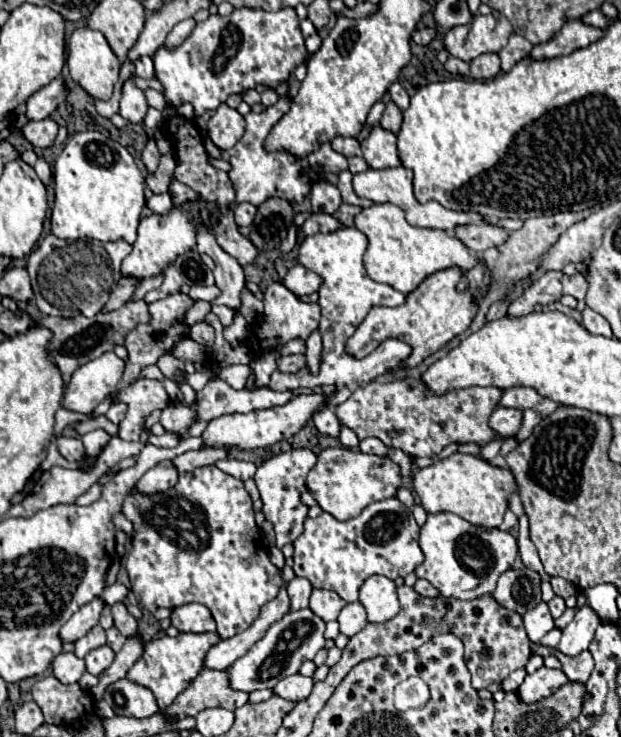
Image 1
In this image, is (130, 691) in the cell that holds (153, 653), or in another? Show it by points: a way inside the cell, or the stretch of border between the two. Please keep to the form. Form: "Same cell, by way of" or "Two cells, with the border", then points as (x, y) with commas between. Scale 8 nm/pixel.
Two cells, with the border (127, 677), (132, 682), (152, 690), (159, 709)

